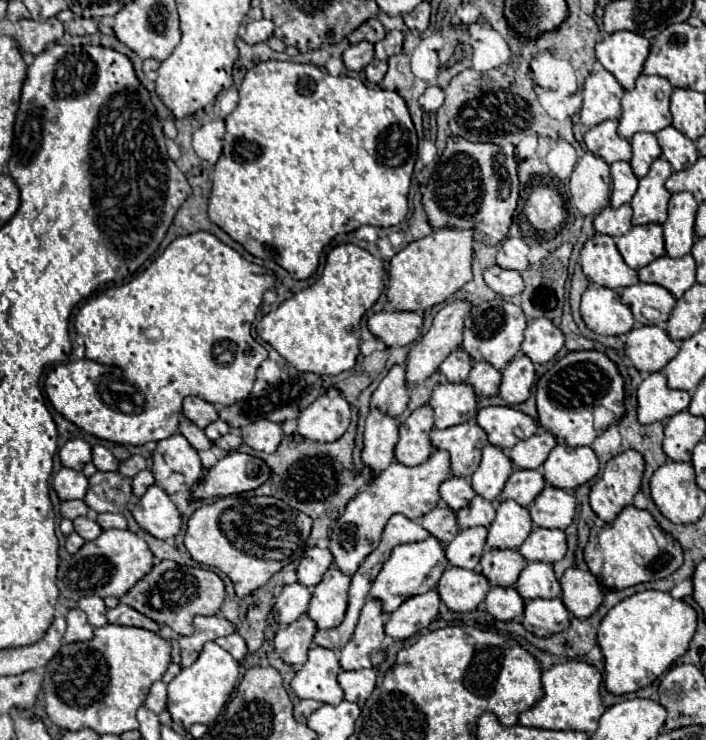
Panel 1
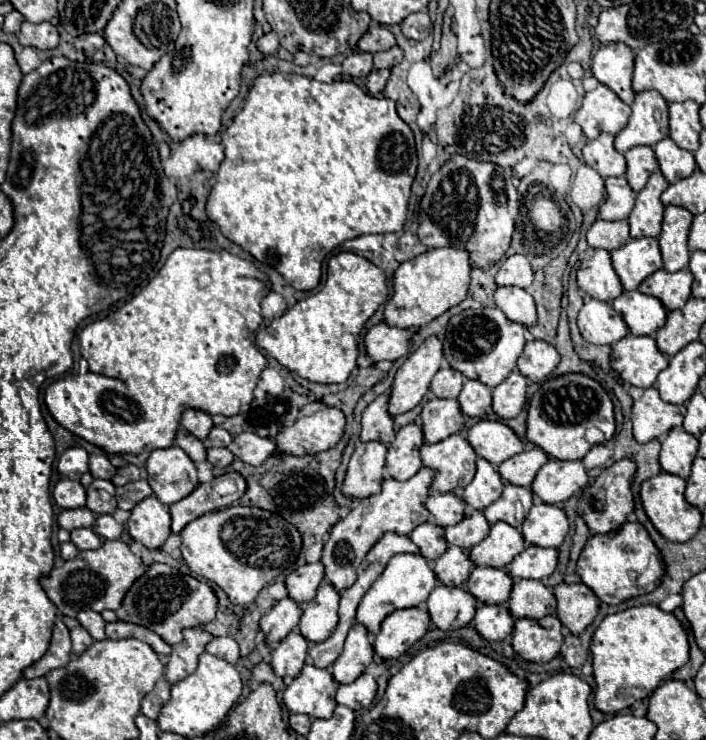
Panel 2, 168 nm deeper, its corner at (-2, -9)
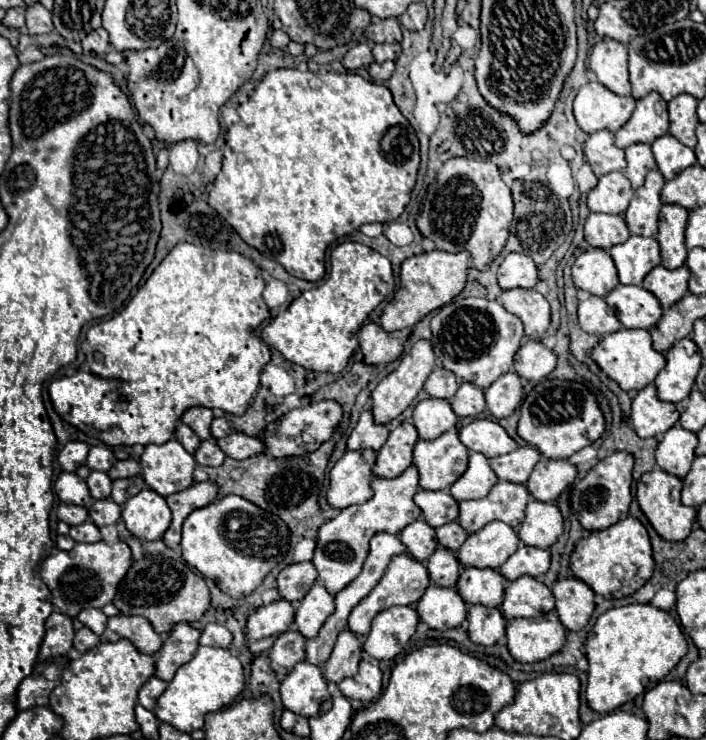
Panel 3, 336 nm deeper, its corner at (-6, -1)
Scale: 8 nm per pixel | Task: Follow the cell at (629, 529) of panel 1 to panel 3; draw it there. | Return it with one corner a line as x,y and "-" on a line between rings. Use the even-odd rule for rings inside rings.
624,517
616,525
592,531
580,539
570,557
570,569
574,575
588,583
594,593
606,599
620,599
638,591
654,573
652,545
646,527
636,517

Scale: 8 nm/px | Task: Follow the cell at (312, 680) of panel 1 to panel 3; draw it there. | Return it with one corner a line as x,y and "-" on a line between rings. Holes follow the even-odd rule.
300,661
280,685
280,699
284,707
304,717
318,715
320,705
330,697
322,669
308,661

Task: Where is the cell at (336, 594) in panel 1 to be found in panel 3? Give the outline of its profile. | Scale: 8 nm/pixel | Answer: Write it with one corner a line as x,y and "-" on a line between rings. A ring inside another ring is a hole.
316,581
312,589
304,595
304,599
298,603
294,623
298,625
298,631
306,639
312,639
318,635
320,627
332,613
334,613
334,595
330,595
326,587
320,581

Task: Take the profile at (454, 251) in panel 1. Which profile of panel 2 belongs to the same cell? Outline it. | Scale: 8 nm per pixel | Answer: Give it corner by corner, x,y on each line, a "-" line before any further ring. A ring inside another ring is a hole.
428,249
402,263
394,273
394,295
384,307
384,323
398,329
416,329
464,301
470,285
470,255
464,249

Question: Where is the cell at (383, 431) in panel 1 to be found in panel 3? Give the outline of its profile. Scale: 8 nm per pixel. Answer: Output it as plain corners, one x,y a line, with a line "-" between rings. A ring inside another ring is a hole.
374,449
346,451
346,455
330,471
328,503
332,507
344,509
368,501
374,495
370,487
374,479
372,475
374,465
376,465

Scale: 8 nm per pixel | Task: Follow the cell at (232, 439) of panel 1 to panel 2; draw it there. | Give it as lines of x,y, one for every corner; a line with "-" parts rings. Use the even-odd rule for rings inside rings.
224,447
224,449
206,449
206,459
214,467
228,467
234,461
234,455

